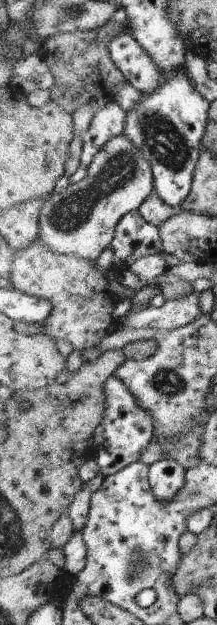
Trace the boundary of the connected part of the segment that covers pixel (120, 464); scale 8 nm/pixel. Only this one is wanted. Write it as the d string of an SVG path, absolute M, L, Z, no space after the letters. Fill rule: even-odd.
M118 376L110 377L106 383L106 419L98 427L93 443L96 447L94 457L100 463L103 475L114 475L132 462L140 462L142 448L150 443L153 430L152 417L138 407L124 381Z

